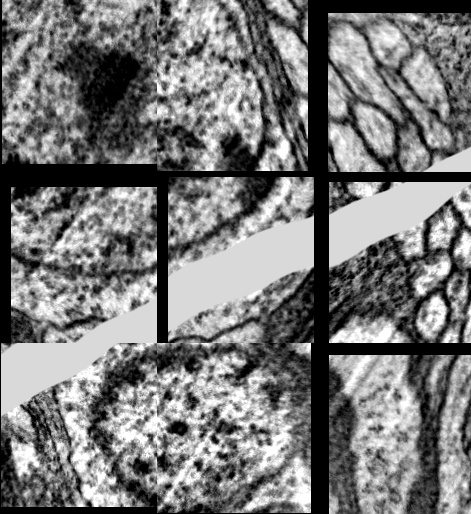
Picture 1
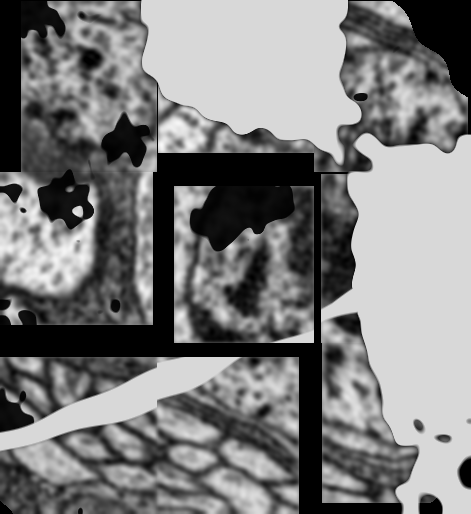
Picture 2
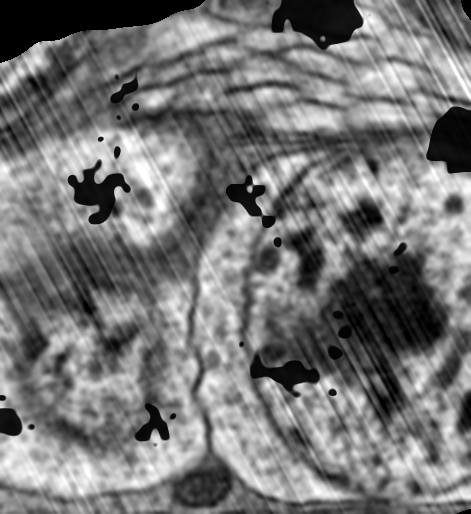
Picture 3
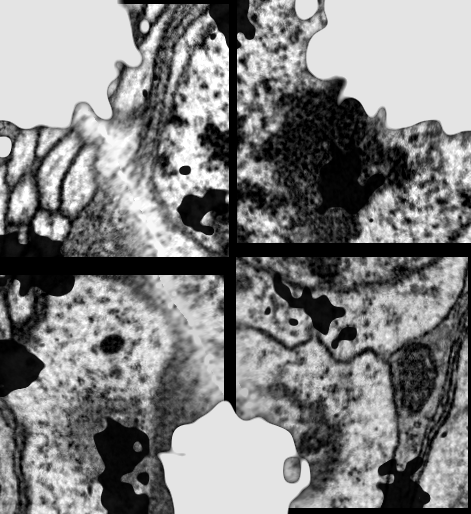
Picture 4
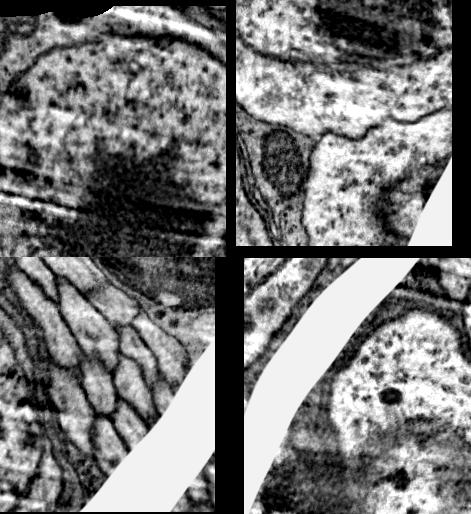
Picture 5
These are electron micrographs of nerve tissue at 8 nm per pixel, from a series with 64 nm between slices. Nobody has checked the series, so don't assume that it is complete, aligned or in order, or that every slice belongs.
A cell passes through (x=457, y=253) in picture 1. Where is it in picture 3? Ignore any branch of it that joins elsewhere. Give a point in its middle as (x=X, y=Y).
(x=220, y=56)

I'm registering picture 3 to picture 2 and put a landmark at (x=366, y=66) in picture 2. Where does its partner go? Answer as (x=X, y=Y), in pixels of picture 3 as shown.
(x=352, y=475)

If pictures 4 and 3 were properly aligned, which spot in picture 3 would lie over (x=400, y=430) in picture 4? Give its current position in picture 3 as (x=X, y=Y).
(x=151, y=488)

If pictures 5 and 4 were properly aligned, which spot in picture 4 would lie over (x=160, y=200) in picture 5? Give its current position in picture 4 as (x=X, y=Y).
(x=305, y=130)

